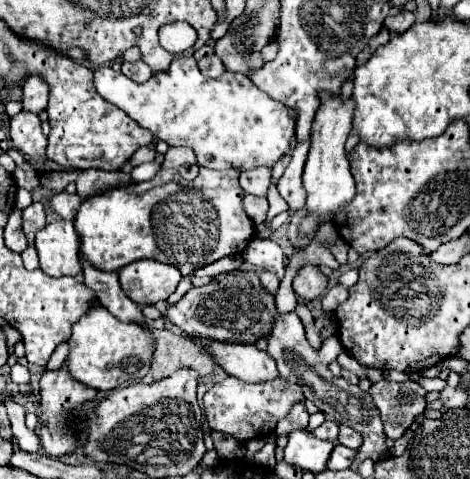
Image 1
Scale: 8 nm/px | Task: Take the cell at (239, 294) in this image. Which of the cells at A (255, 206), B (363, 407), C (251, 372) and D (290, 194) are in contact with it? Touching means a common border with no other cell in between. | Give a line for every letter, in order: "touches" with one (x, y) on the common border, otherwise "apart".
A: apart
B: touches (271, 323)
C: touches (226, 341)
D: apart

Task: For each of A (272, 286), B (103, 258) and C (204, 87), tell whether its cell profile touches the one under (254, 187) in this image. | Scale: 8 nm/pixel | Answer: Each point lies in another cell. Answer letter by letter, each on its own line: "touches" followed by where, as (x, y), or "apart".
A: apart
B: touches (240, 184)
C: touches (256, 167)

